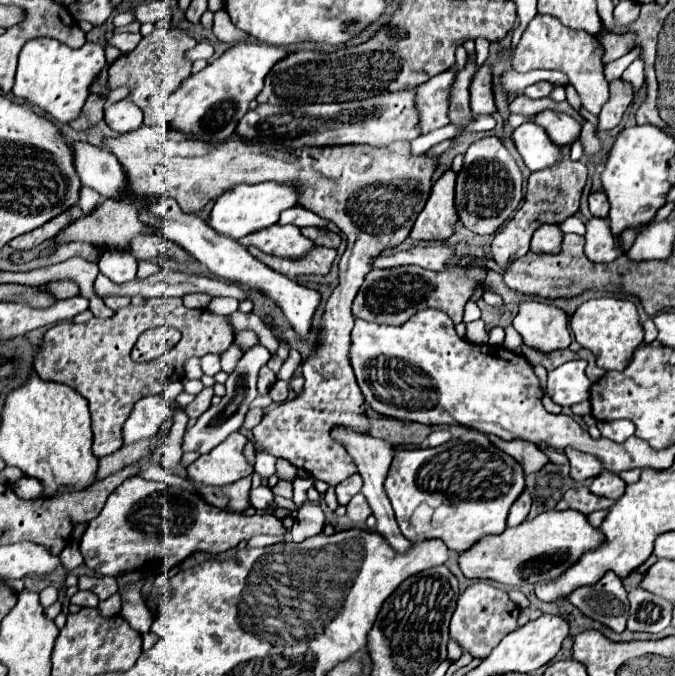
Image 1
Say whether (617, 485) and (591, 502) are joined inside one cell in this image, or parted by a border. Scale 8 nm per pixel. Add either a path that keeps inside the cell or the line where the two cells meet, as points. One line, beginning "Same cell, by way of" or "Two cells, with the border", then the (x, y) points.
Two cells, with the border (589, 487), (591, 493), (599, 494), (601, 497), (608, 497), (609, 499), (615, 500), (616, 502)

